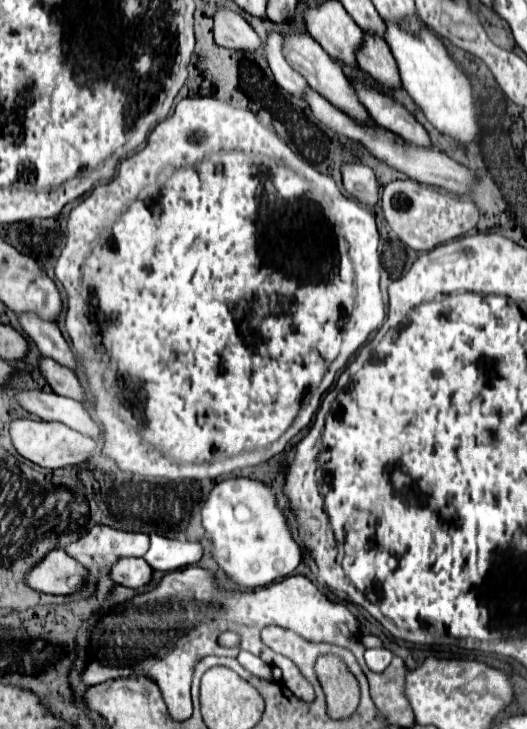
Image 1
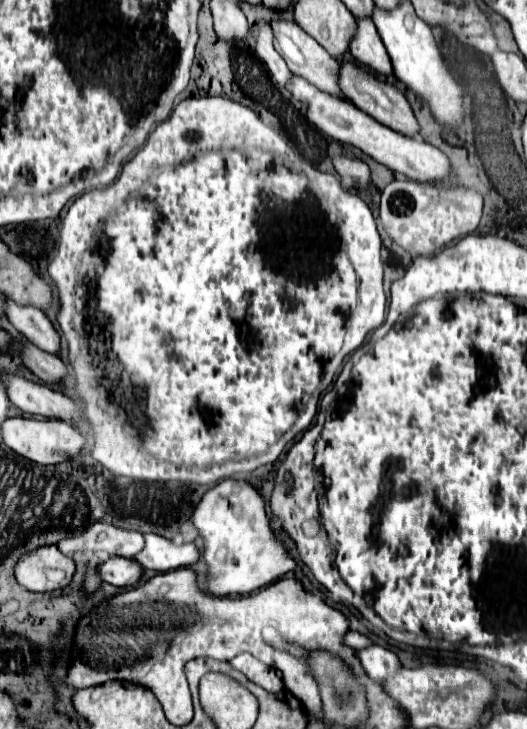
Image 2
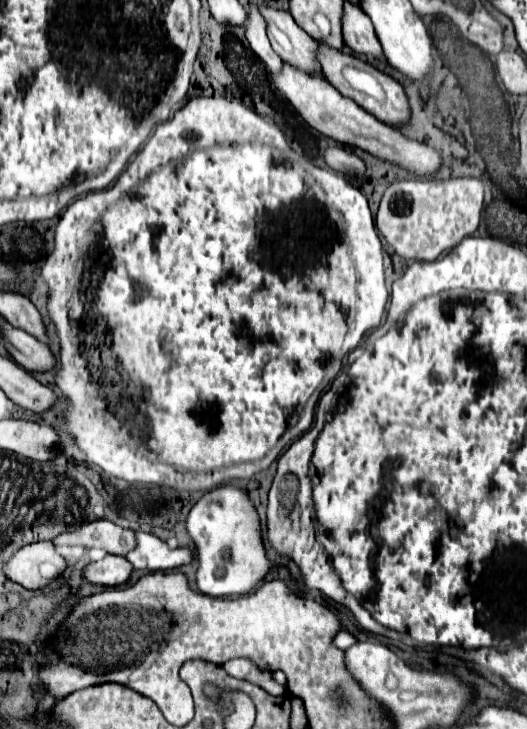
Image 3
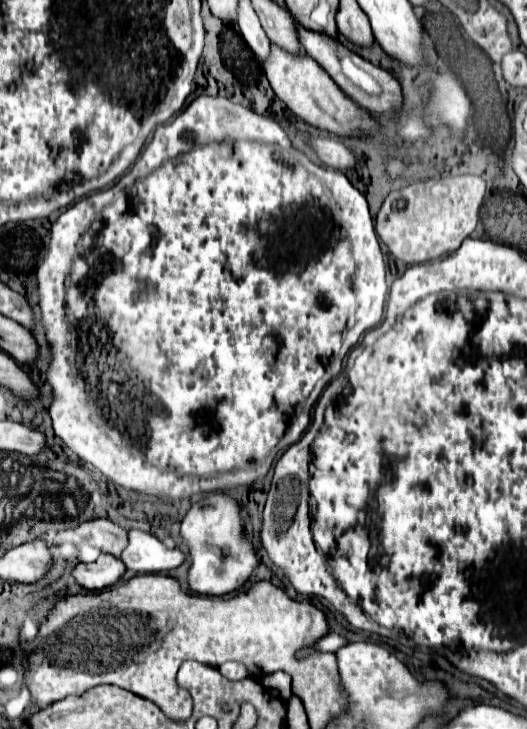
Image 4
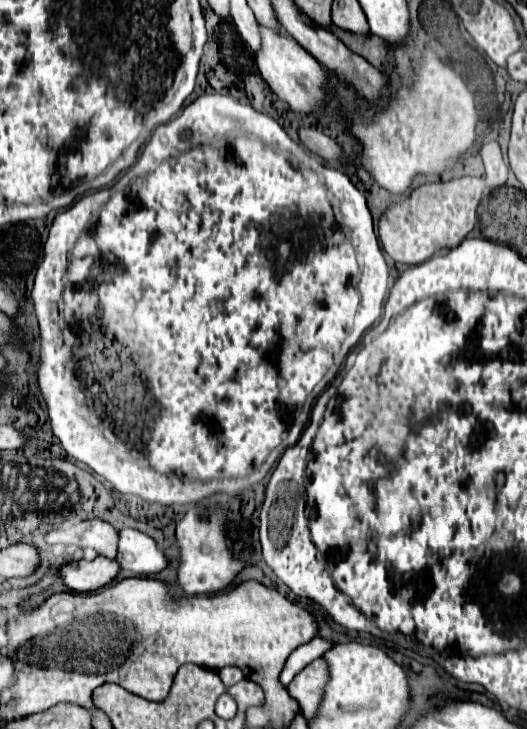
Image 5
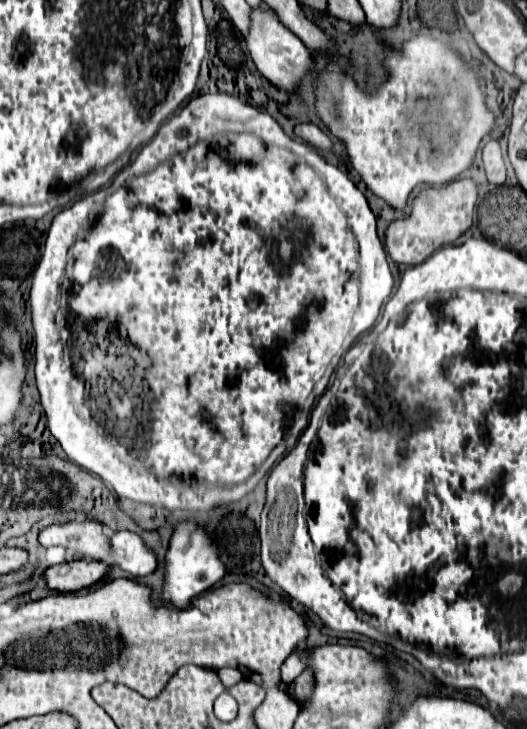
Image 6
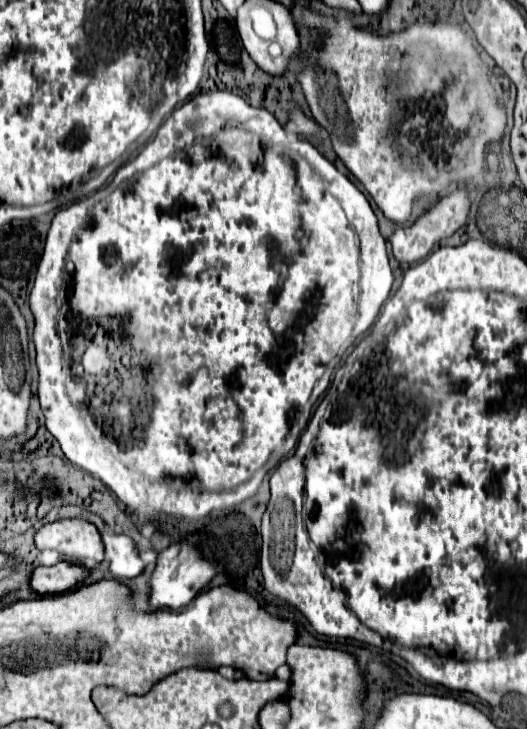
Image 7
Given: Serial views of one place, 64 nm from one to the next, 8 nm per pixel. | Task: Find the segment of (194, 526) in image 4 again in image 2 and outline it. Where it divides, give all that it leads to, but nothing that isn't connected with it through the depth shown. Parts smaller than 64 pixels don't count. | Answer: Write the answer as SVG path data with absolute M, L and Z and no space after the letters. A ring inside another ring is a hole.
M222 480L204 494L192 520L206 542L204 558L208 562L208 592L216 596L250 594L296 568L294 556L274 534L270 518L260 490L244 480Z

